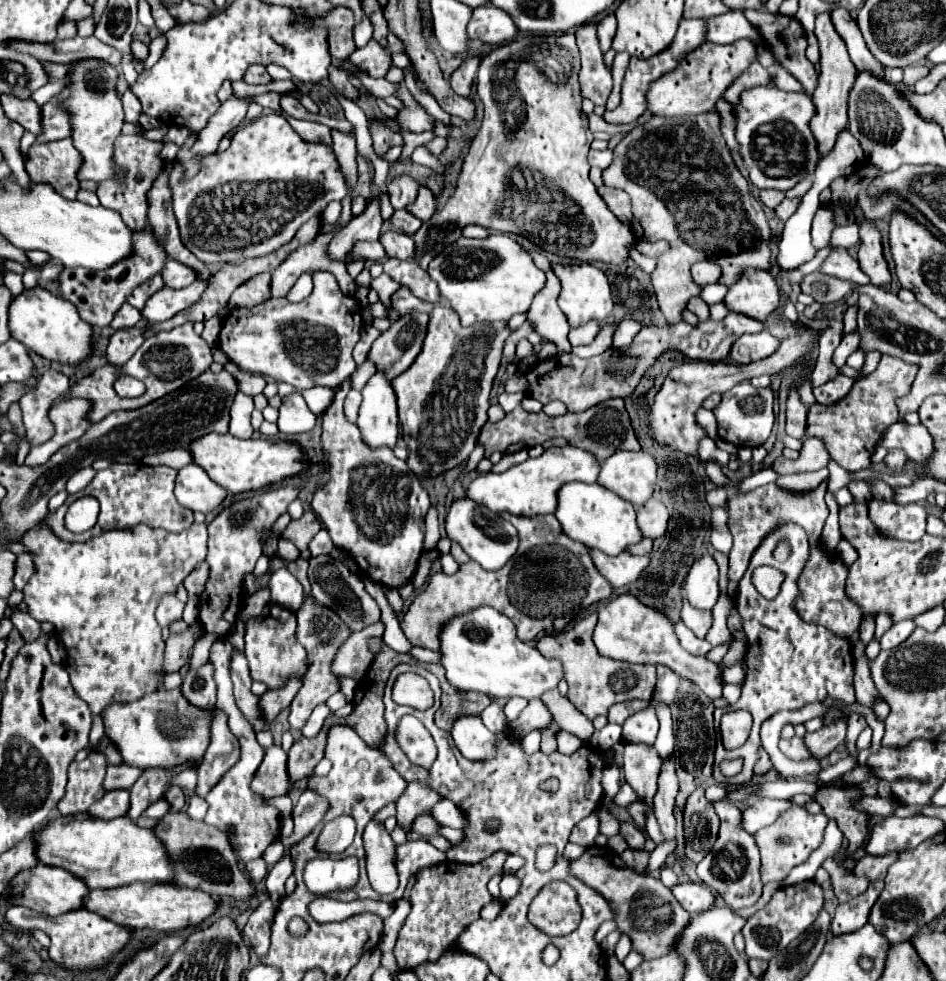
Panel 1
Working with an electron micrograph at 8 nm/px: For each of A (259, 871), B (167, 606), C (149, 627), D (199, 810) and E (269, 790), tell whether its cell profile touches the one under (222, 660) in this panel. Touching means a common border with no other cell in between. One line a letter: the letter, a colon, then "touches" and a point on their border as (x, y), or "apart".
A: touches (253, 859)
B: apart
C: apart
D: touches (207, 808)
E: touches (254, 776)

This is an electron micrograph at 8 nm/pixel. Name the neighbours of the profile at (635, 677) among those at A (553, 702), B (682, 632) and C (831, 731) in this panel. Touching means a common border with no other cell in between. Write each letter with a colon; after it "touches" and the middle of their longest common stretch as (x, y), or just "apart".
A: touches (577, 708)
B: apart
C: apart

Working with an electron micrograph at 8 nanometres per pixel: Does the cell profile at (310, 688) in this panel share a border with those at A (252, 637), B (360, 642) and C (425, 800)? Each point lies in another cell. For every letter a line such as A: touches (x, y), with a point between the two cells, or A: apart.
A: touches (301, 645)
B: touches (336, 654)
C: apart

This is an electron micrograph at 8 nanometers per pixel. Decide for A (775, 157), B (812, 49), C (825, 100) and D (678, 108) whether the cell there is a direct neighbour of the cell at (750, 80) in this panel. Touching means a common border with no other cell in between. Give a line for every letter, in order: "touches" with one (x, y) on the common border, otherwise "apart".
A: touches (750, 88)
B: apart
C: apart
D: touches (737, 77)

